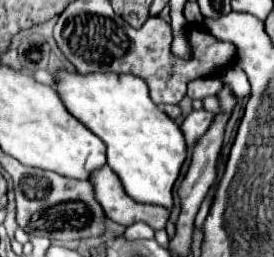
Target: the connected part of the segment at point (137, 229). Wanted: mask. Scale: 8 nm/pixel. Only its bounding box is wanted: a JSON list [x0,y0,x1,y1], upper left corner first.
[124,223,154,241]

